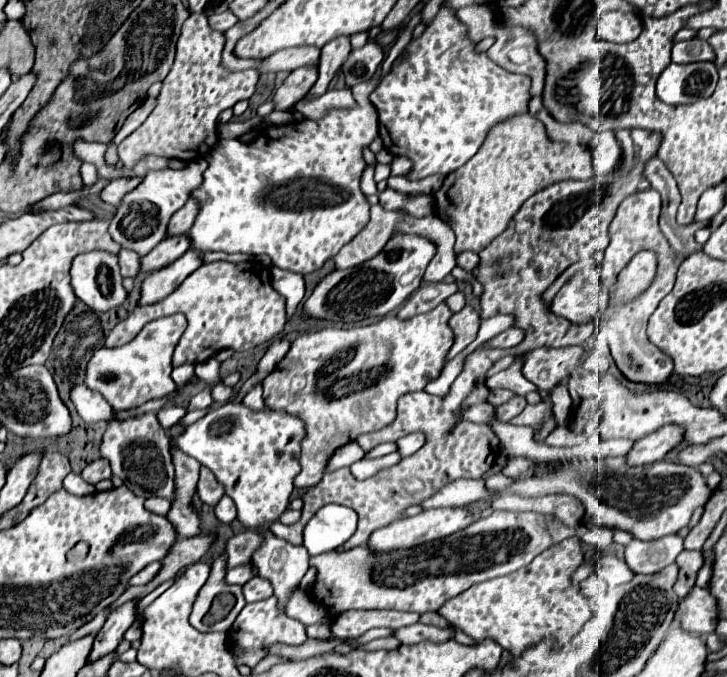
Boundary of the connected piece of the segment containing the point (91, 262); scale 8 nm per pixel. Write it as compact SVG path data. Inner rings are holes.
M88 251L74 257L70 267L72 289L92 311L110 311L126 299L116 255Z

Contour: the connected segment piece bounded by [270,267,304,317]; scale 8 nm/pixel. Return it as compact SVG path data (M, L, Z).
M272 267L270 269L270 279L272 279L272 287L286 299L286 309L288 309L288 317L292 317L292 313L296 311L298 303L304 297L304 277Z

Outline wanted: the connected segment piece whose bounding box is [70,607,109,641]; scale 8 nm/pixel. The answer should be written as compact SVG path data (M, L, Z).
M106 607L91 621L78 628L78 631L74 631L74 633L70 635L70 641L74 641L74 639L80 639L80 637L86 637L86 635L90 635L92 633L97 634L98 631L100 631L100 629L103 627L108 615L109 607Z

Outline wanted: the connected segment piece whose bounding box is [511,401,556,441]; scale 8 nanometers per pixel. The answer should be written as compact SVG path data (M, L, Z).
M542 401L536 405L528 404L525 410L511 420L514 425L530 426L534 429L534 440L540 441L556 427L552 417L552 405L548 401Z

